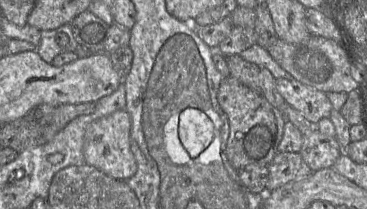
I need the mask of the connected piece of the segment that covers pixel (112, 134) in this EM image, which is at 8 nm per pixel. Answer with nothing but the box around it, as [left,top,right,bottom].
[84,109,138,181]

